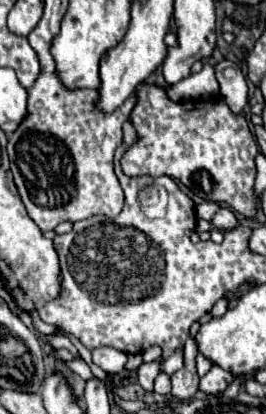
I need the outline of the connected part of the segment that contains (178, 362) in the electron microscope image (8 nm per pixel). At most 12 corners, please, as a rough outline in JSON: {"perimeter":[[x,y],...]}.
{"perimeter":[[182,349],[166,359],[162,371],[172,375],[182,367]]}

